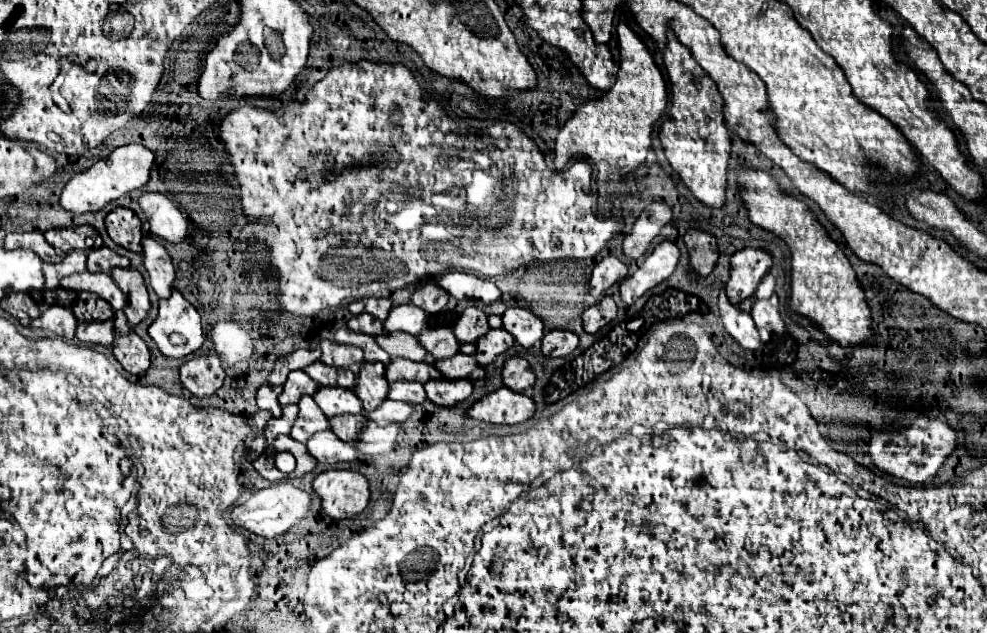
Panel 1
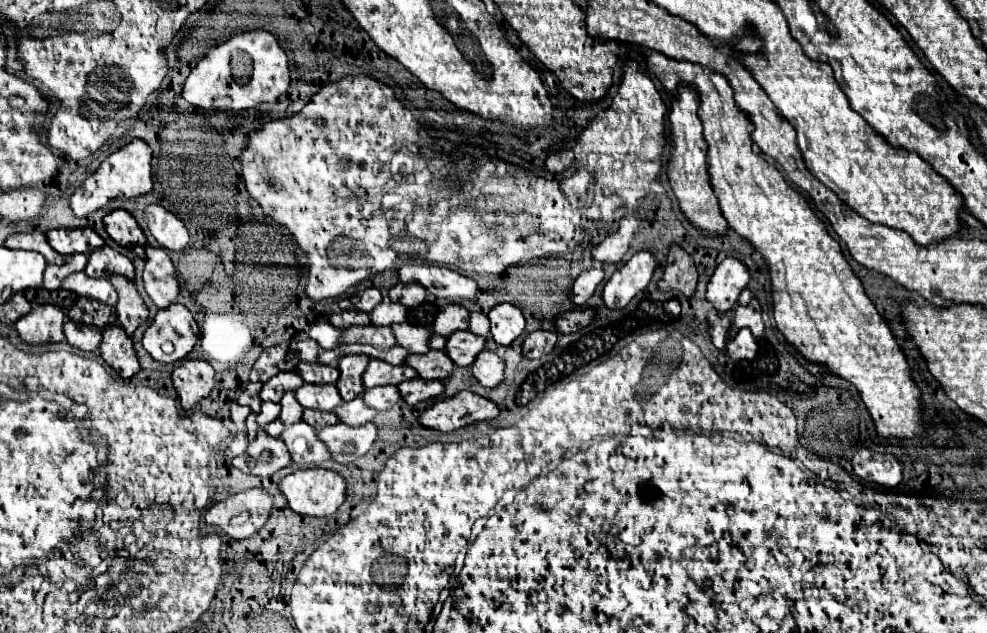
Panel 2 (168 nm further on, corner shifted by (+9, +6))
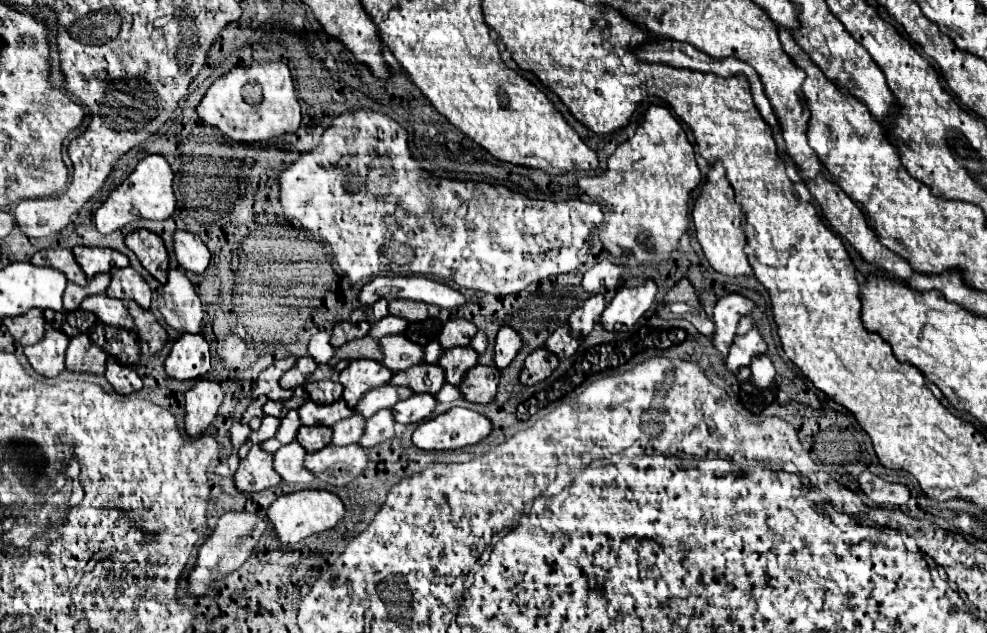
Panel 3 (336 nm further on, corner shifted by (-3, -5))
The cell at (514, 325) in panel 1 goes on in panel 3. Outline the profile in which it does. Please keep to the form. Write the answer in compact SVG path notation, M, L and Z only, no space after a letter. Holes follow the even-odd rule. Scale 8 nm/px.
M502 326L498 330L496 346L494 346L494 368L504 370L514 360L514 356L518 354L520 348L522 348L522 340L520 340L518 332L512 330L510 326Z

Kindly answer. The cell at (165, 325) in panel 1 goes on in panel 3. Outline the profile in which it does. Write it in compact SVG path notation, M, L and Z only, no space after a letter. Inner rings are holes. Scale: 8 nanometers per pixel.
M182 334L170 356L166 358L166 372L174 380L196 380L210 370L208 342L202 334Z

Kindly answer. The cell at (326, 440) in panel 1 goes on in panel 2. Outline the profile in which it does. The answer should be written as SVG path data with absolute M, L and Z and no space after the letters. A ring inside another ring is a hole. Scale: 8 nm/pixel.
M306 421L290 425L282 433L288 451L292 453L292 461L298 467L318 467L322 461L330 459L330 451L326 443L316 435L316 429Z

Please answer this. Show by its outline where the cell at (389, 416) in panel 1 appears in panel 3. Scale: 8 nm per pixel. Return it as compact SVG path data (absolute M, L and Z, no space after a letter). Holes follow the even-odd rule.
M352 416L348 420L340 420L332 426L332 444L334 446L348 446L356 444L362 436L364 430L364 418L362 416Z

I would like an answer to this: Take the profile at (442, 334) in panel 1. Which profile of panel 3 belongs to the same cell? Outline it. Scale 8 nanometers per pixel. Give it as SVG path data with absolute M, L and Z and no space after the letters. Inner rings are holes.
M402 334L384 336L378 340L378 344L382 350L382 364L392 372L398 372L422 362L422 354L424 354L422 348L410 342L408 338L404 338Z

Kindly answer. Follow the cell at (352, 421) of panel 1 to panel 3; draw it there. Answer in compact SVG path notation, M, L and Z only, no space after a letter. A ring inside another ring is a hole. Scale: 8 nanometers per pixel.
M300 426L296 434L296 442L306 452L318 452L326 448L332 440L332 430L328 426Z

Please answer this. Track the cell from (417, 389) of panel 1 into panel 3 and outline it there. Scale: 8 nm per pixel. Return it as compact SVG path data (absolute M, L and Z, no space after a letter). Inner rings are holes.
M384 410L384 412L376 412L376 416L366 420L366 428L362 438L358 440L358 446L362 446L364 450L374 448L386 440L390 440L394 436L394 420L392 420L392 412Z

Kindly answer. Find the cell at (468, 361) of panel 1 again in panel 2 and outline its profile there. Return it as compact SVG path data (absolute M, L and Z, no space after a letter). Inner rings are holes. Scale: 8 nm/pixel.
M446 351L410 355L406 359L406 365L414 367L418 371L418 377L424 377L424 379L444 379L444 377L452 375L452 371L454 371L454 361L448 357Z

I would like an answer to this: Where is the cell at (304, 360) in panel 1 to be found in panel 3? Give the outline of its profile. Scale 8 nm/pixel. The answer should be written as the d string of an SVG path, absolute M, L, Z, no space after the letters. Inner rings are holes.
M288 356L288 358L282 358L278 362L274 362L272 366L268 366L264 372L260 372L258 380L256 380L256 386L252 390L252 398L258 398L258 396L268 396L268 400L274 400L274 402L284 402L292 396L292 390L284 392L278 384L280 376L292 368L292 364L296 364L296 358L294 356Z

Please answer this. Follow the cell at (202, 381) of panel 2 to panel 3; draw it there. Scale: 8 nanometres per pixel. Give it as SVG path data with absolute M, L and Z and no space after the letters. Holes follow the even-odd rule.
M198 380L192 390L186 392L186 434L198 436L202 434L214 420L224 392L216 382Z

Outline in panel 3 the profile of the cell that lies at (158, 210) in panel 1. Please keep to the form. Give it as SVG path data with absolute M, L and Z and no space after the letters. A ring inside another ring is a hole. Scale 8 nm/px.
M176 232L174 234L174 254L178 264L194 274L202 274L210 264L210 252L204 242L190 232Z

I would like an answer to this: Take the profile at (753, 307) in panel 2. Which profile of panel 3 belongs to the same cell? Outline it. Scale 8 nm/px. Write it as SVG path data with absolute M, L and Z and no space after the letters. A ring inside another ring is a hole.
M750 330L746 336L736 336L726 358L726 368L732 374L738 374L738 370L750 366L750 360L758 354L766 354L766 342L758 330Z

